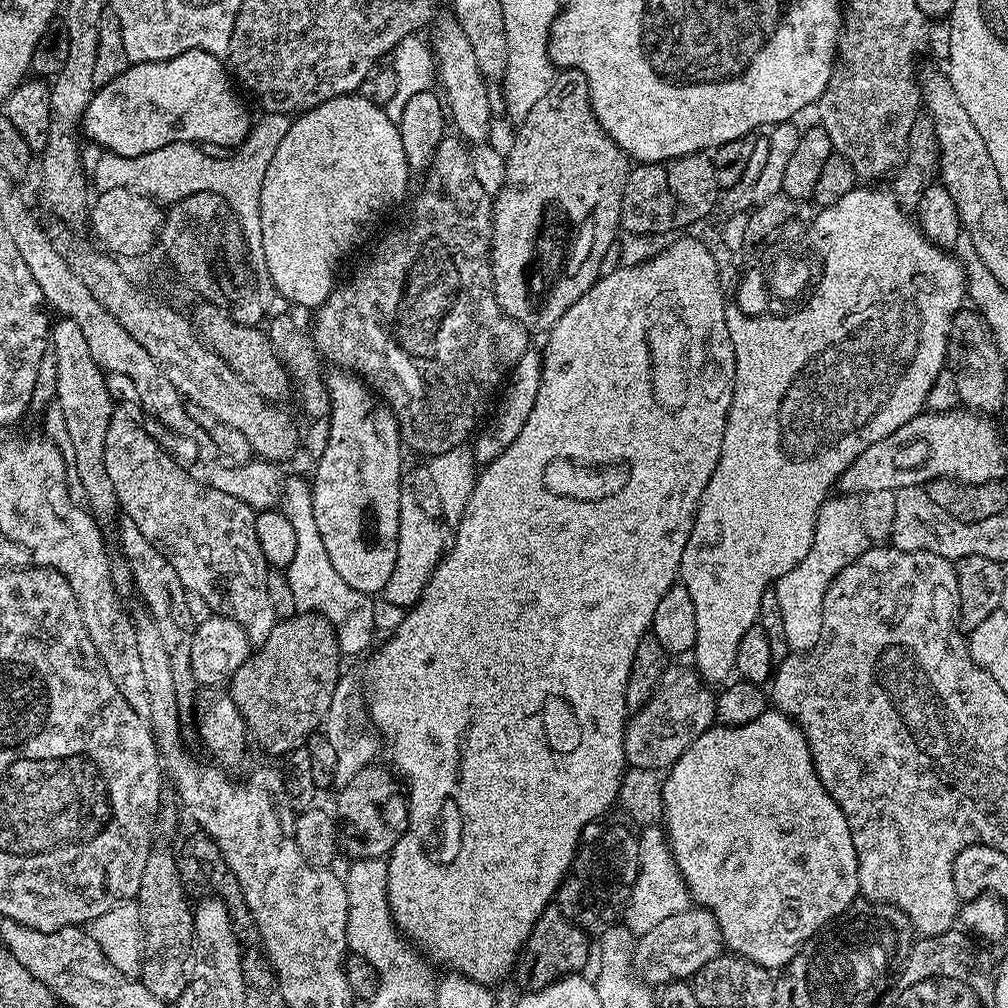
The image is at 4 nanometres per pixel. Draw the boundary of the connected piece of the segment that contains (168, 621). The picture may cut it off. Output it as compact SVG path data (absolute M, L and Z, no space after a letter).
M121 515L120 520L120 550L124 554L126 566L130 571L134 588L140 591L144 604L148 607L151 623L156 625L158 638L162 638L162 647L170 654L170 670L174 673L174 690L178 690L178 710L181 721L193 719L193 708L198 685L194 678L194 670L190 670L190 649L194 646L196 623L190 618L190 606L186 606L188 589L182 586L182 578L178 578L178 570L170 566L170 562L155 548L138 530L134 518Z

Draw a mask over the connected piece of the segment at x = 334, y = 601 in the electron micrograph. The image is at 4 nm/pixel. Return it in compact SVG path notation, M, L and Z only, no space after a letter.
M285 475L278 508L294 526L297 542L294 560L286 568L290 587L294 590L294 601L300 610L317 612L332 623L340 643L341 657L363 657L373 647L372 632L377 631L372 609L374 600L369 593L346 586L338 570L334 570L334 562L330 562L330 554L326 554L326 546L322 546L322 534L318 534L318 526L314 522L311 483L300 476Z

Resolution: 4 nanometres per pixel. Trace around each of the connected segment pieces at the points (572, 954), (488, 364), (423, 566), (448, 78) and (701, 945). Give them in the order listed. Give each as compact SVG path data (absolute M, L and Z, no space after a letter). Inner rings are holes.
M556 906L544 908L538 922L534 922L520 958L516 961L514 977L521 984L521 989L537 992L561 976L583 973L588 964L588 941L589 934L566 918L562 910Z
M448 134L445 135L444 141L438 146L438 150L434 150L434 158L430 162L428 171L423 173L422 180L424 180L424 185L420 188L420 193L416 196L416 201L412 204L412 225L408 228L408 233L400 240L400 245L397 246L396 252L380 252L376 257L373 258L369 264L364 264L348 281L341 283L339 286L332 289L332 293L326 298L326 302L320 305L319 308L315 309L314 316L316 316L316 332L314 328L314 339L316 341L316 351L320 353L321 357L325 361L333 360L333 365L339 366L343 371L353 373L360 377L381 400L387 404L388 409L394 414L394 418L398 422L400 427L400 438L405 449L413 448L416 452L421 452L422 455L426 456L425 458L440 457L448 450L454 450L455 447L463 445L465 441L469 439L477 431L480 419L484 416L484 411L488 408L488 399L493 396L494 393L505 383L506 377L511 373L514 365L519 362L522 358L524 352L529 351L530 344L528 344L528 336L530 336L529 329L524 328L521 324L518 323L514 318L510 318L502 310L502 306L498 306L498 298L494 294L494 282L492 281L492 202L493 197L488 195L486 190L482 190L482 186L478 183L478 177L474 175L474 166L472 165L472 154L469 148L469 145L465 143L459 135Z
M410 492L401 493L399 504L398 558L395 559L391 580L385 588L384 598L392 604L409 605L419 599L424 583L439 564L446 546L442 536L443 527L433 516L423 513Z
M451 14L437 15L434 21L436 33L430 39L430 47L436 58L436 71L438 73L439 87L444 87L442 91L443 99L446 101L446 112L450 117L457 133L469 145L475 146L487 141L488 131L494 117L492 111L492 100L488 97L489 81L484 79L484 75L478 70L478 61L474 58L474 49L470 46L466 34L462 34L462 26L456 21L456 17Z
M689 906L682 914L665 918L654 926L654 930L639 937L631 949L631 963L635 975L644 984L663 986L672 980L688 980L695 972L702 970L706 962L718 958L724 951L724 939L711 912L699 906Z

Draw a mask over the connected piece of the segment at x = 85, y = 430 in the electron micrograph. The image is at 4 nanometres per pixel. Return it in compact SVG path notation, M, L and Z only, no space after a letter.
M67 318L58 320L50 328L50 344L55 351L58 366L58 410L64 416L66 434L70 434L70 442L74 446L74 470L78 470L78 478L82 478L82 486L86 489L87 507L104 521L112 515L115 517L118 512L114 482L110 482L110 474L106 474L106 426L110 426L114 411L112 396L108 393L105 373L91 357L81 327Z

